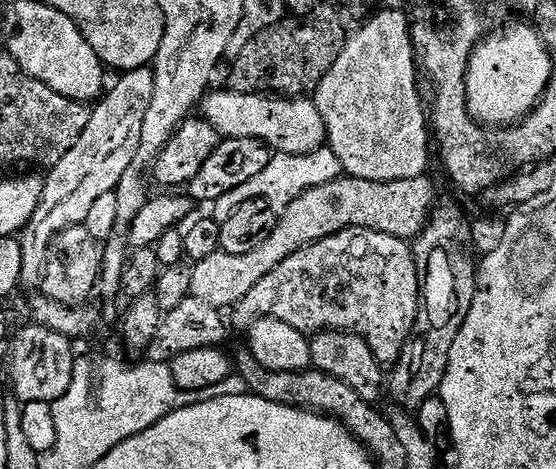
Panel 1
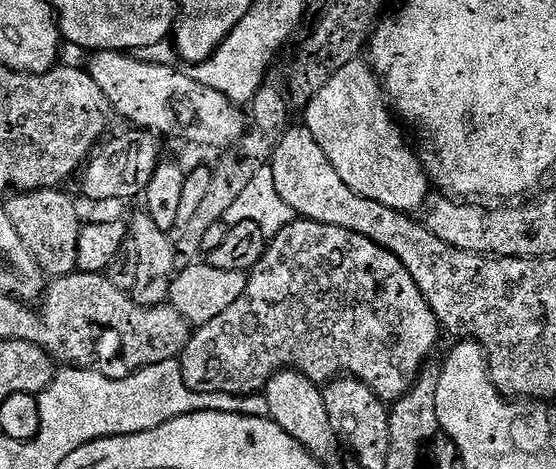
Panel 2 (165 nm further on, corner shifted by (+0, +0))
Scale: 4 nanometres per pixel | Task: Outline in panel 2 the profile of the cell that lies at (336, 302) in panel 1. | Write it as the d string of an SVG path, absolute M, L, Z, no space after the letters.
M296 218L280 233L269 239L264 256L252 267L242 298L238 298L238 302L234 302L234 306L230 306L230 310L218 314L218 318L199 325L193 331L192 337L188 340L187 346L180 353L178 359L186 386L195 392L222 392L235 396L263 393L264 387L267 386L268 380L274 373L295 370L321 386L327 385L343 375L352 376L355 380L360 380L366 386L370 386L370 390L374 390L374 394L378 394L380 400L395 402L407 394L413 382L420 377L420 370L429 363L431 356L428 355L431 354L432 347L435 346L439 336L442 336L442 329L440 323L436 321L434 310L430 310L426 298L422 298L422 290L418 290L414 278L410 278L410 274L406 274L406 266L402 266L402 262L398 262L398 258L394 258L394 254L390 254L386 250L382 250L382 246L370 242L370 238L362 238L362 234L342 230L338 226L326 226L322 222Z

